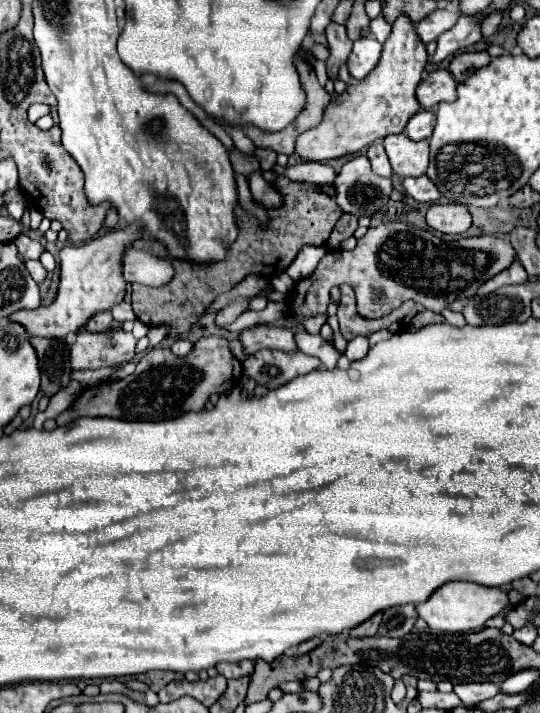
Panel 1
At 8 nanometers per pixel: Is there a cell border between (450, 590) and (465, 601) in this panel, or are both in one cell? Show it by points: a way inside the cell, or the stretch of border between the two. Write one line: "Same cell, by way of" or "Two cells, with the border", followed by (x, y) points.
Same cell, by way of (454, 603)

